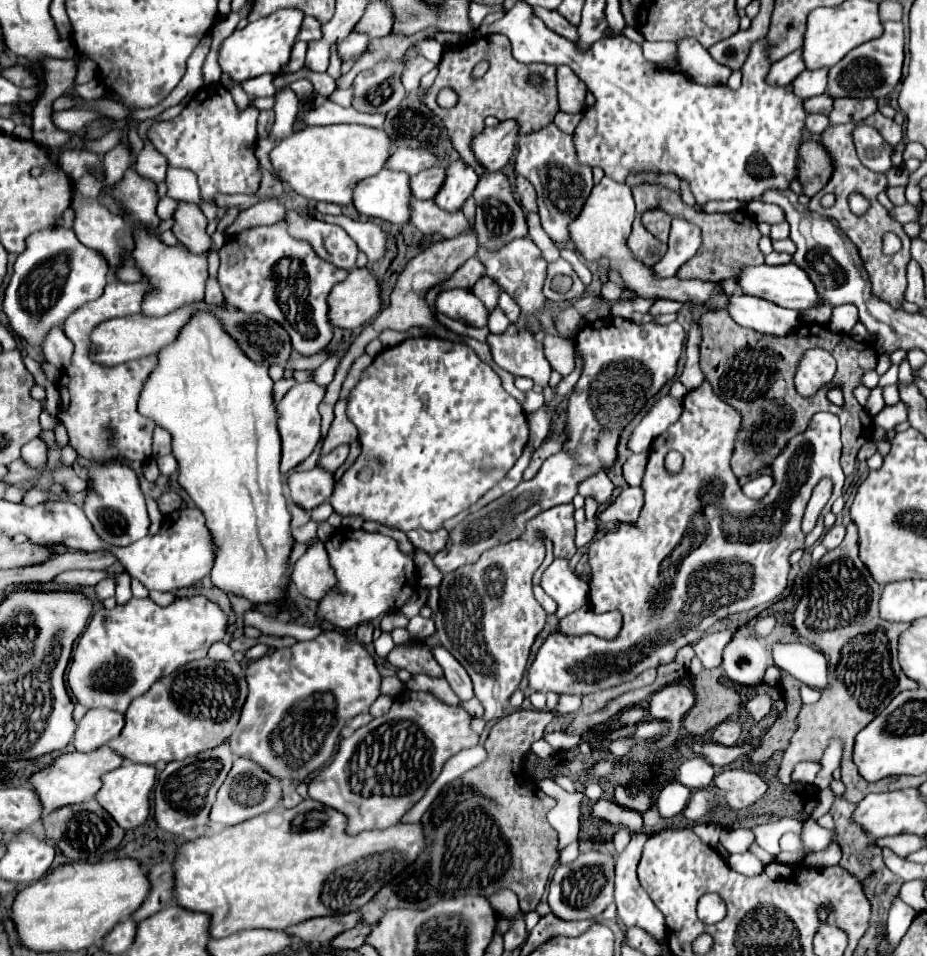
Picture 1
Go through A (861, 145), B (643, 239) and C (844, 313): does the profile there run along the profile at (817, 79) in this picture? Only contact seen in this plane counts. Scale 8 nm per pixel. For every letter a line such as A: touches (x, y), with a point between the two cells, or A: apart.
A: apart
B: apart
C: apart

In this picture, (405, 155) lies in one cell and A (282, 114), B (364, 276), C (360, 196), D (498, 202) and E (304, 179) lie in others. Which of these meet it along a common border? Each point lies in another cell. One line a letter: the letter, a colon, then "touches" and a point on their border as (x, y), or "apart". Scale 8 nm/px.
A: apart
B: apart
C: touches (399, 170)
D: apart
E: touches (389, 157)

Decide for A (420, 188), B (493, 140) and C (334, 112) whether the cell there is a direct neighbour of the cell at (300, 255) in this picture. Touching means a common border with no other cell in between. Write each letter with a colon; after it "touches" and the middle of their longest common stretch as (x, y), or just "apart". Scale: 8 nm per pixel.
A: apart
B: apart
C: apart

